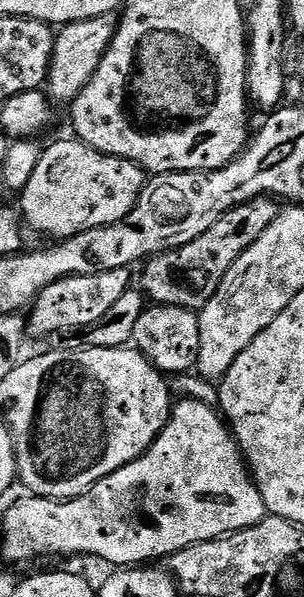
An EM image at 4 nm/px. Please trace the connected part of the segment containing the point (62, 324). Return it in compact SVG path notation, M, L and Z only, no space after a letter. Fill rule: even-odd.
M129 269L113 270L103 274L89 274L75 278L61 278L56 284L48 284L42 295L36 299L28 310L28 326L38 334L62 334L65 330L78 330L96 324L124 292L131 289Z

